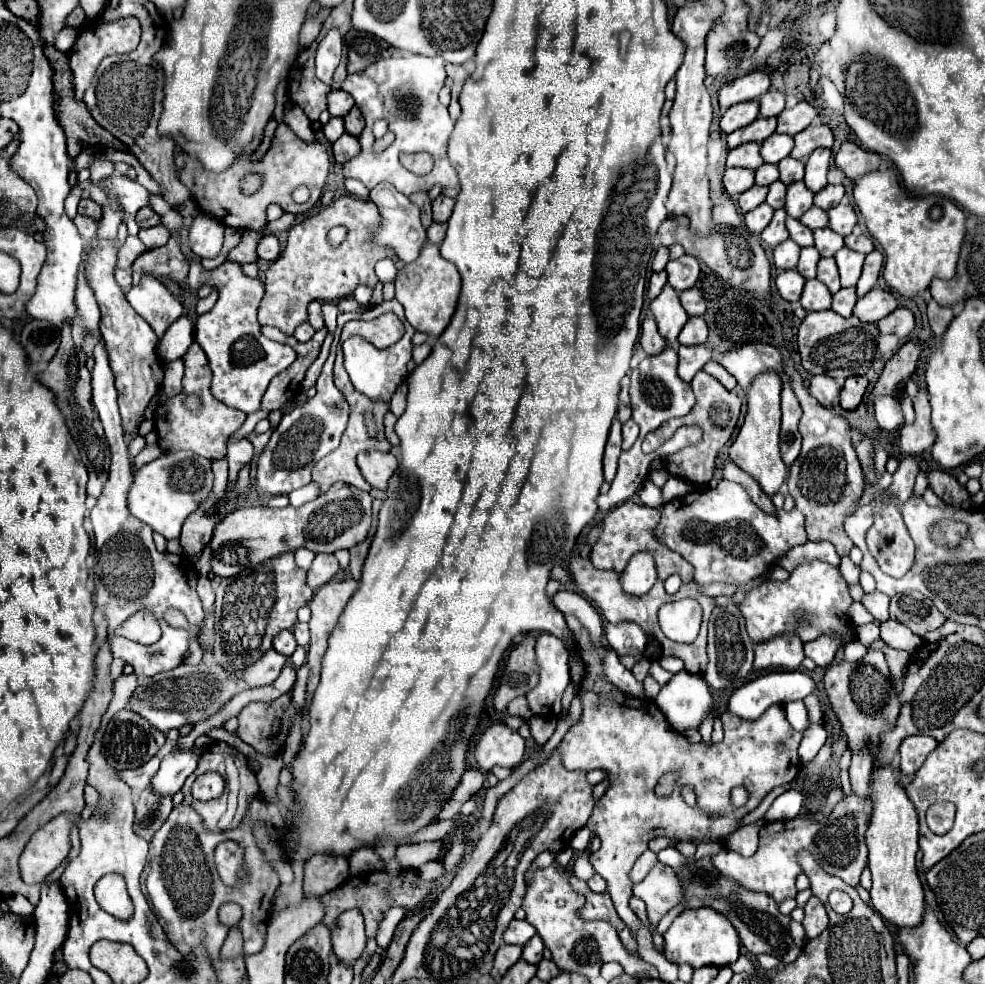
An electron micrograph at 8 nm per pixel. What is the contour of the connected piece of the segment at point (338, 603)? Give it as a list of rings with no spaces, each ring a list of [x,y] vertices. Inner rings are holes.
[[[330,580],[326,582],[310,600],[310,648],[308,648],[308,664],[310,664],[310,678],[308,678],[308,690],[306,690],[306,702],[312,702],[314,690],[320,682],[320,670],[322,670],[322,658],[326,654],[326,640],[330,632],[338,624],[338,616],[344,612],[348,600],[358,590],[358,582],[348,580]]]

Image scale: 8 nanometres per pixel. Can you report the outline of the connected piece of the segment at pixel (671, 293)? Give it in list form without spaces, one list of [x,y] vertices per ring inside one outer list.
[[[666,284],[660,292],[658,298],[654,298],[650,302],[650,308],[654,312],[654,318],[658,322],[658,330],[660,334],[670,342],[670,344],[676,344],[678,340],[678,334],[682,330],[682,326],[686,324],[688,320],[688,314],[686,310],[682,308],[680,304],[680,298],[678,298],[678,292]]]

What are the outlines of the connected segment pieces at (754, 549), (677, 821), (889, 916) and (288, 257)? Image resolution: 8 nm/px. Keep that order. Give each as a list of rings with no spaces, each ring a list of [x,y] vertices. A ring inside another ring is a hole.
[[[720,480],[718,488],[694,490],[674,502],[664,504],[660,526],[656,526],[656,536],[662,536],[664,544],[678,552],[694,566],[694,580],[698,584],[726,582],[744,584],[776,564],[790,548],[804,544],[804,516],[800,510],[778,510],[776,514],[766,514],[742,490],[740,484],[730,480]],[[750,528],[756,536],[750,536]]]
[[[571,614],[564,615],[566,623],[571,631],[573,631],[576,641],[582,649],[582,659],[586,662],[586,678],[580,684],[580,696],[582,696],[582,716],[580,720],[566,732],[566,736],[562,738],[562,742],[558,744],[558,754],[562,760],[562,766],[566,770],[602,770],[606,772],[606,780],[610,782],[606,794],[596,802],[592,816],[588,818],[588,830],[592,834],[596,834],[602,840],[602,846],[598,852],[592,852],[590,856],[590,864],[596,870],[596,874],[600,874],[607,882],[607,891],[610,894],[614,908],[618,912],[618,916],[626,922],[626,926],[630,928],[630,932],[634,934],[634,938],[638,938],[638,930],[642,928],[640,918],[632,912],[630,908],[630,898],[632,898],[633,883],[630,882],[630,868],[634,866],[636,858],[648,848],[650,838],[654,836],[674,836],[678,840],[716,840],[722,836],[732,834],[738,828],[738,822],[744,814],[748,814],[750,810],[754,810],[762,798],[772,792],[778,786],[790,784],[802,770],[802,762],[798,758],[798,744],[800,744],[800,732],[792,730],[792,726],[786,720],[784,708],[782,706],[772,706],[770,710],[766,710],[766,714],[762,714],[762,718],[758,718],[758,722],[742,722],[742,718],[734,718],[734,714],[724,712],[722,714],[722,722],[724,722],[724,740],[718,744],[706,744],[706,742],[698,742],[692,744],[686,740],[684,734],[676,732],[670,728],[670,724],[666,722],[666,718],[662,716],[662,712],[658,710],[658,706],[654,706],[654,702],[650,698],[634,698],[634,696],[626,696],[622,694],[616,686],[612,686],[610,682],[606,682],[602,678],[602,668],[600,668],[600,654],[602,650],[592,646],[592,641],[588,636],[586,629]],[[778,742],[784,742],[786,748],[782,752],[778,752]],[[666,772],[680,772],[680,780],[676,784],[676,790],[670,798],[656,798],[654,796],[654,786],[658,782],[658,778]],[[684,786],[692,786],[694,794],[696,794],[696,806],[688,806],[682,800],[682,788]],[[734,786],[744,786],[750,794],[746,806],[732,810],[730,806],[730,790]],[[708,812],[718,814],[718,818],[710,820]]]
[[[892,764],[872,770],[872,820],[866,830],[868,868],[872,872],[872,906],[888,922],[896,926],[918,926],[922,922],[924,892],[916,872],[918,852],[918,812],[900,784],[902,774]]]
[[[340,196],[332,204],[328,204],[324,210],[320,210],[320,212],[304,218],[300,224],[296,224],[288,232],[288,242],[286,242],[286,248],[284,248],[282,256],[266,270],[266,294],[264,294],[264,298],[260,302],[260,308],[258,308],[258,320],[260,320],[260,324],[278,326],[282,332],[292,334],[294,328],[306,320],[306,316],[308,316],[308,304],[312,300],[318,300],[318,302],[336,302],[336,300],[352,296],[352,292],[360,284],[368,286],[368,288],[374,288],[378,284],[378,278],[374,274],[374,264],[378,260],[382,260],[382,258],[394,256],[394,254],[390,254],[390,250],[372,246],[368,242],[370,230],[376,224],[378,224],[378,208],[370,200],[362,200],[362,198],[354,198],[354,196]],[[334,226],[344,226],[348,230],[344,242],[338,248],[334,248],[328,242],[328,232]]]

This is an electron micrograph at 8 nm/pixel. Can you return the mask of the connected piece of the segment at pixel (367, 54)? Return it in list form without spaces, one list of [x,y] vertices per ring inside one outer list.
[[[350,30],[344,36],[344,42],[348,46],[348,66],[346,66],[348,74],[364,70],[372,62],[380,60],[388,50],[386,42],[370,36],[370,34],[362,34],[360,30]]]

